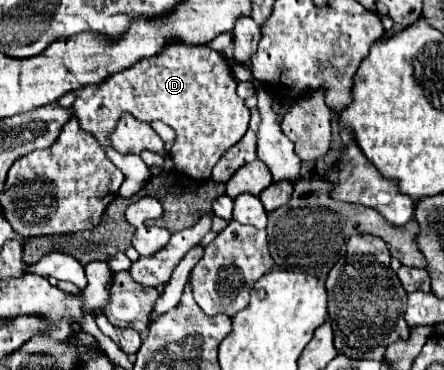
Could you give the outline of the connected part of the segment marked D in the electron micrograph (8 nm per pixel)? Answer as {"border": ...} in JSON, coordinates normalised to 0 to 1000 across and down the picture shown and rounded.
{"border":[[[383,119],[374,135],[338,162],[315,162],[302,184],[248,205],[230,227],[171,243],[171,276],[162,281],[167,319],[194,357],[207,357],[230,395],[239,395],[243,427],[279,470],[279,492],[266,530],[293,538],[309,527],[338,484],[336,451],[304,416],[270,416],[248,400],[248,346],[275,303],[311,314],[311,324],[374,330],[396,351],[396,384],[385,400],[385,427],[396,454],[437,481],[468,486],[482,443],[532,389],[559,351],[563,297],[532,254],[532,216],[518,205],[518,184],[495,141],[464,124]]]}

